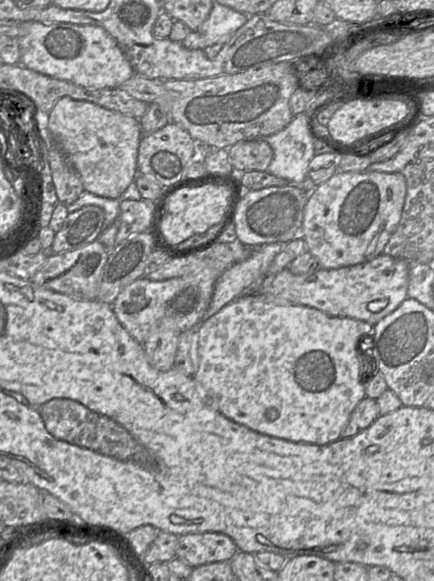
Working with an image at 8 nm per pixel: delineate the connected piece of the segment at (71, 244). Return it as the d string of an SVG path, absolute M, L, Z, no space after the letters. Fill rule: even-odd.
M87 205L69 213L54 236L50 253L76 250L97 240L103 231L104 217L103 209L95 205Z

